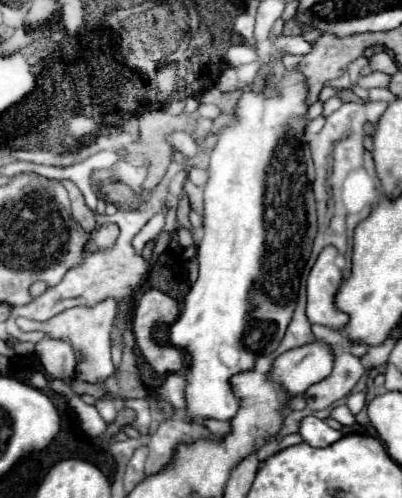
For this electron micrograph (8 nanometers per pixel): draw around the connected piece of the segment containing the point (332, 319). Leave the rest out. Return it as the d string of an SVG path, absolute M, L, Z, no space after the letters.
M334 247L322 249L310 275L308 275L308 309L306 315L312 323L344 331L348 313L336 309L334 297L342 285L342 271L336 267L338 251Z

